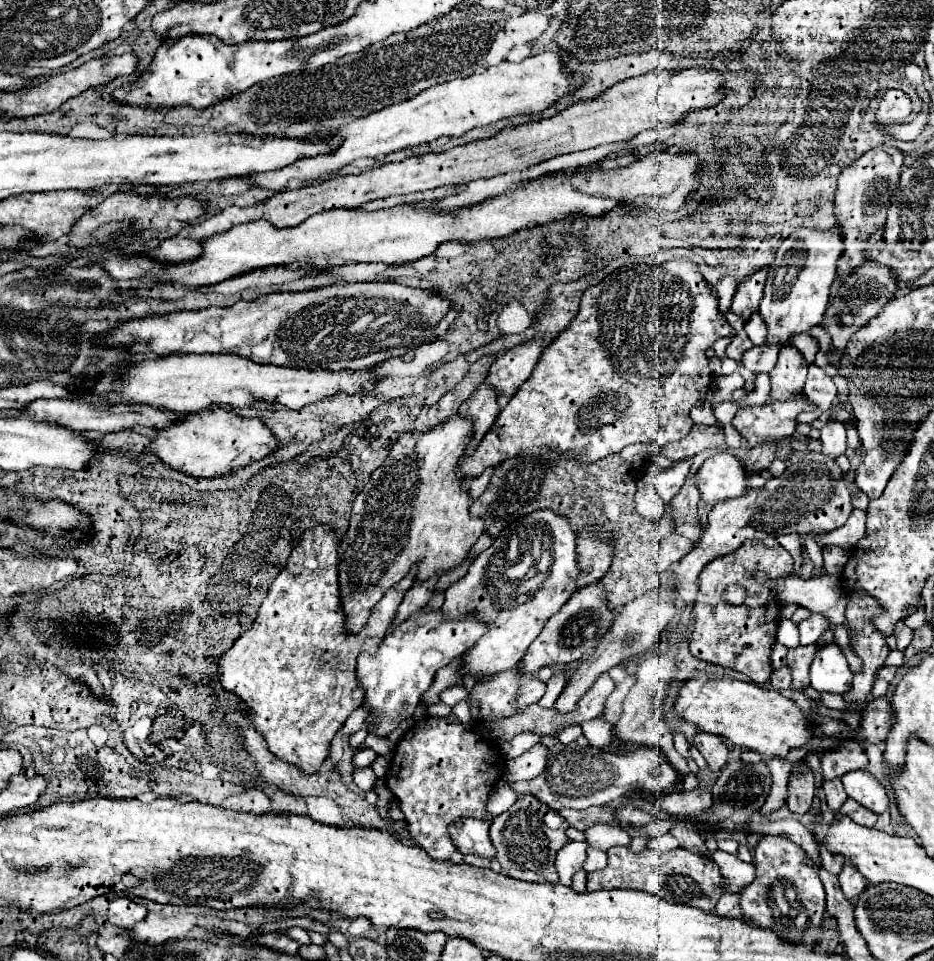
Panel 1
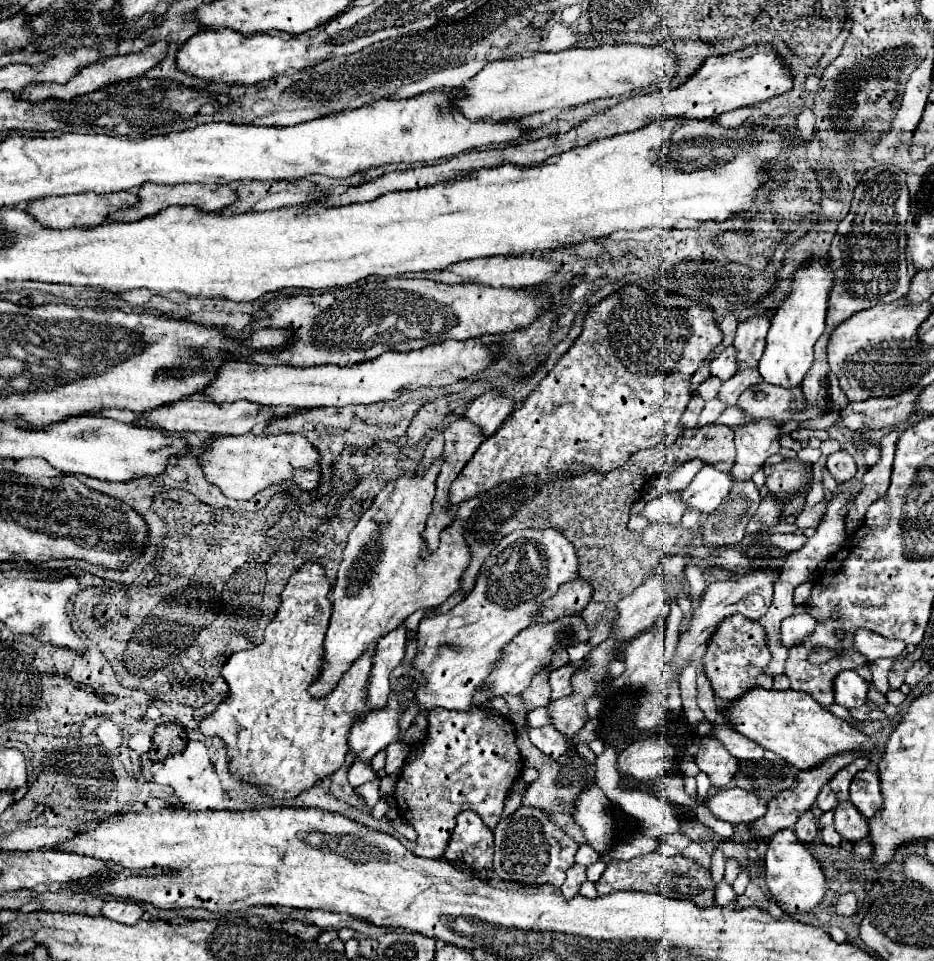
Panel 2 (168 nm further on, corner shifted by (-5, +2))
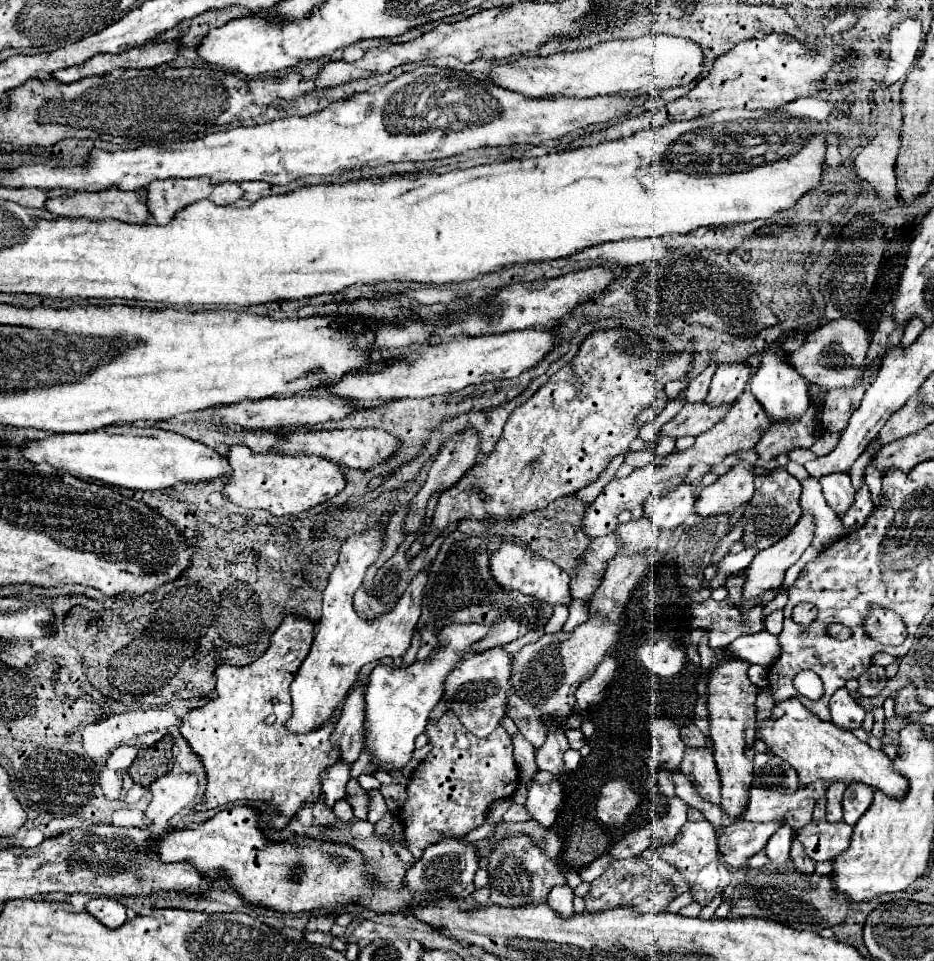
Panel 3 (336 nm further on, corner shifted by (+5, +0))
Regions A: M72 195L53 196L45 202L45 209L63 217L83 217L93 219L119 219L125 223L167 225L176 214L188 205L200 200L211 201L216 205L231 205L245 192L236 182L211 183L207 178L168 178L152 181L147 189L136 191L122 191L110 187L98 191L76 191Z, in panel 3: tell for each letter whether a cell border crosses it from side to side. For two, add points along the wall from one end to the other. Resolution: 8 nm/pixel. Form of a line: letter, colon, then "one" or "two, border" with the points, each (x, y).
A: two, border (146, 189), (146, 204), (150, 214), (150, 222)

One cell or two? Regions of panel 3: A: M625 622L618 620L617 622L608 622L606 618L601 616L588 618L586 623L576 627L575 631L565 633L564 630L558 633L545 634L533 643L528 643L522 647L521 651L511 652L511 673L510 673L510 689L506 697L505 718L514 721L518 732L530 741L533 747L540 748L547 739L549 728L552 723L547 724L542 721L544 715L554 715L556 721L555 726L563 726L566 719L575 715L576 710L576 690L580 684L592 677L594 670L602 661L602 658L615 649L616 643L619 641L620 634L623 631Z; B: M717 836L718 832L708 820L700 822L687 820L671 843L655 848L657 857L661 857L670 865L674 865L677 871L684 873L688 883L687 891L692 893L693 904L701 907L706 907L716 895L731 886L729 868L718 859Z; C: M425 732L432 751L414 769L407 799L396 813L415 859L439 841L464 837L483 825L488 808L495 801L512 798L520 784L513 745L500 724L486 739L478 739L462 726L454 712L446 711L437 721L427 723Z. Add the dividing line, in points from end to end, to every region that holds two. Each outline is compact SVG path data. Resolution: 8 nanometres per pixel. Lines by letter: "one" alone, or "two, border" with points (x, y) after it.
A: one
B: one
C: one

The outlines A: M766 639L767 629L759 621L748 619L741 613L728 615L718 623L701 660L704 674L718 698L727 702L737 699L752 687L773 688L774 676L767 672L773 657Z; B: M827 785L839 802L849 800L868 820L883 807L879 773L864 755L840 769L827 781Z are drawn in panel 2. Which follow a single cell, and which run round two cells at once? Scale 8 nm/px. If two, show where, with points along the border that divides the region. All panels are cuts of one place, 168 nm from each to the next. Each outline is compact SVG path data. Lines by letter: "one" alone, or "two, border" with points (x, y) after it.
A: one
B: two, border (871, 767), (860, 770), (851, 779), (848, 788), (849, 799)

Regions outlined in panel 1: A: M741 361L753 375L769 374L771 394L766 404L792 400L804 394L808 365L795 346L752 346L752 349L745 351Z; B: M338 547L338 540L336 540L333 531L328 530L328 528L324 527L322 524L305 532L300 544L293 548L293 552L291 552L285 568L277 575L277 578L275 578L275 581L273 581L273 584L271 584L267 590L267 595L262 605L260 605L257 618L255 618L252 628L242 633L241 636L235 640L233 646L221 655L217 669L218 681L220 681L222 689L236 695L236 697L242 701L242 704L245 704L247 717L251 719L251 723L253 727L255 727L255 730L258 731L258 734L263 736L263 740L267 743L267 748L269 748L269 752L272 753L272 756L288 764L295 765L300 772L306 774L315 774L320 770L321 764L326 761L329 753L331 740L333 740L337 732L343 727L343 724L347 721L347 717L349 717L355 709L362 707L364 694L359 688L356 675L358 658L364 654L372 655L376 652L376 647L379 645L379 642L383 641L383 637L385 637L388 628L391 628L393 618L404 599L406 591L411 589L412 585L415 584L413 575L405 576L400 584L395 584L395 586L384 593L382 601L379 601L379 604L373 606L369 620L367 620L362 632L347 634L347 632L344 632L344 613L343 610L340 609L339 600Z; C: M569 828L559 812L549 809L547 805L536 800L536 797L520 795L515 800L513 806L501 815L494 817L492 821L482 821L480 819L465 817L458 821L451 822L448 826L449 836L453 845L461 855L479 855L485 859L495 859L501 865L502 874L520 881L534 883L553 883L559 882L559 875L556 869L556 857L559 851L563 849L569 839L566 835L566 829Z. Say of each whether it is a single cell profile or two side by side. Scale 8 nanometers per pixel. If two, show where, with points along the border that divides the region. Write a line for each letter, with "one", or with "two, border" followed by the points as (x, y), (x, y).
A: two, border (780, 347), (774, 367), (769, 373)
B: one
C: two, border (490, 821), (488, 833), (491, 844), (495, 849), (495, 857)

